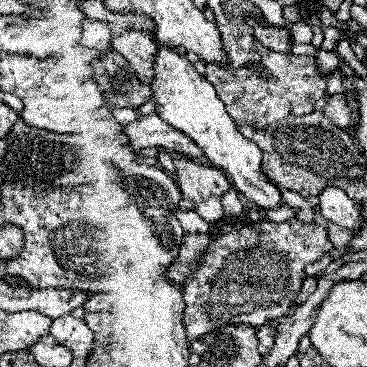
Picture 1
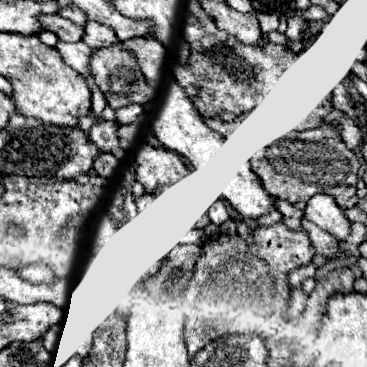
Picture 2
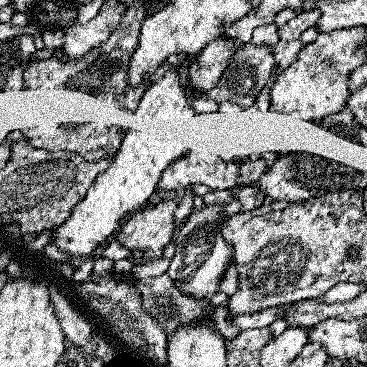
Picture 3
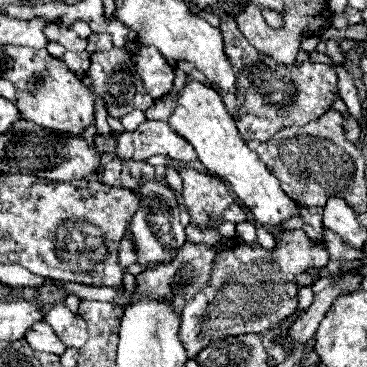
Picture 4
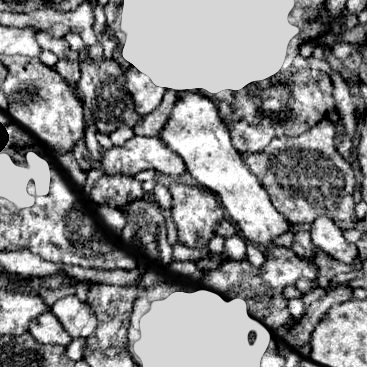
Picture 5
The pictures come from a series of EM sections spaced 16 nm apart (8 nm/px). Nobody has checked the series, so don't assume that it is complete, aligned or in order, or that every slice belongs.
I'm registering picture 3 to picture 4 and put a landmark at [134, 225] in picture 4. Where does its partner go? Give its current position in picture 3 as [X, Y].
[223, 251]

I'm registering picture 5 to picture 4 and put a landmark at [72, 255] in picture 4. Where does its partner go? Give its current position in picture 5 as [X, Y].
[85, 237]

